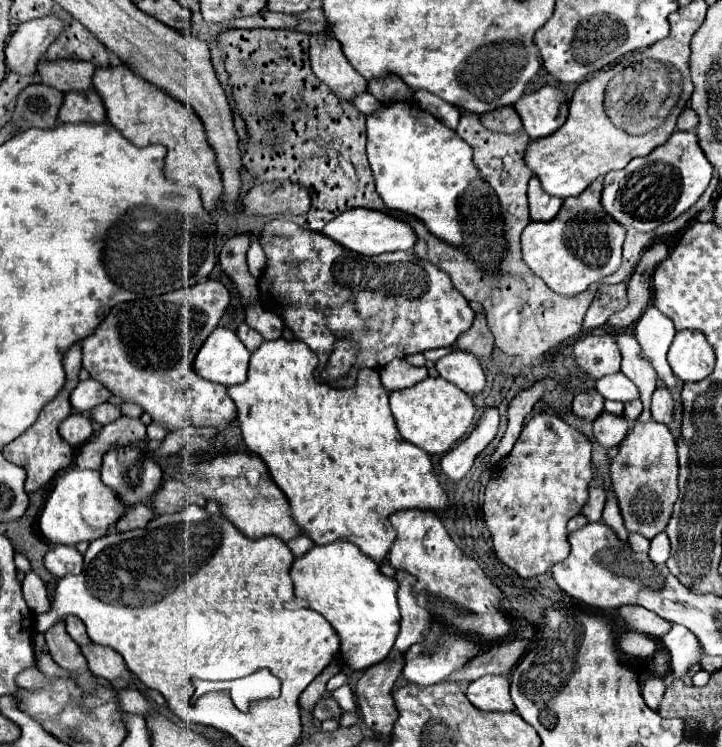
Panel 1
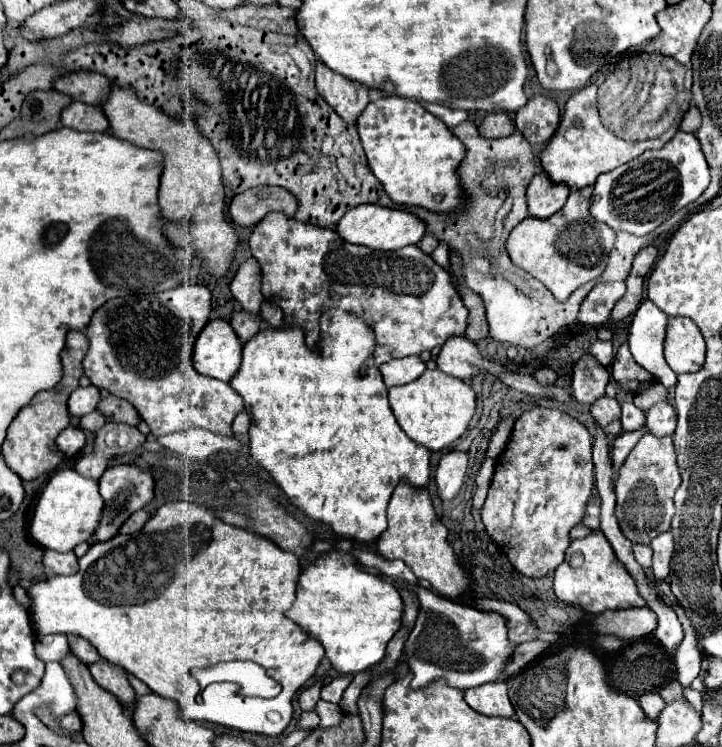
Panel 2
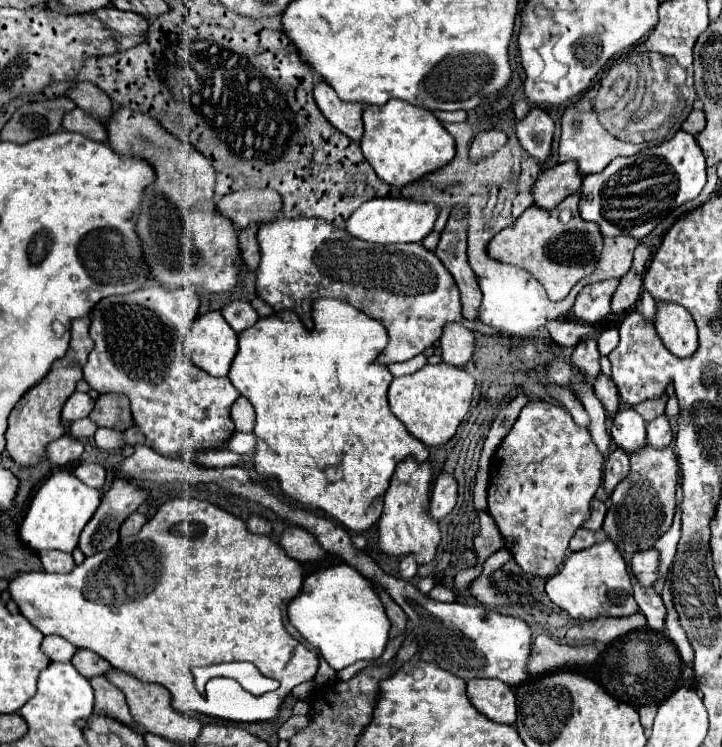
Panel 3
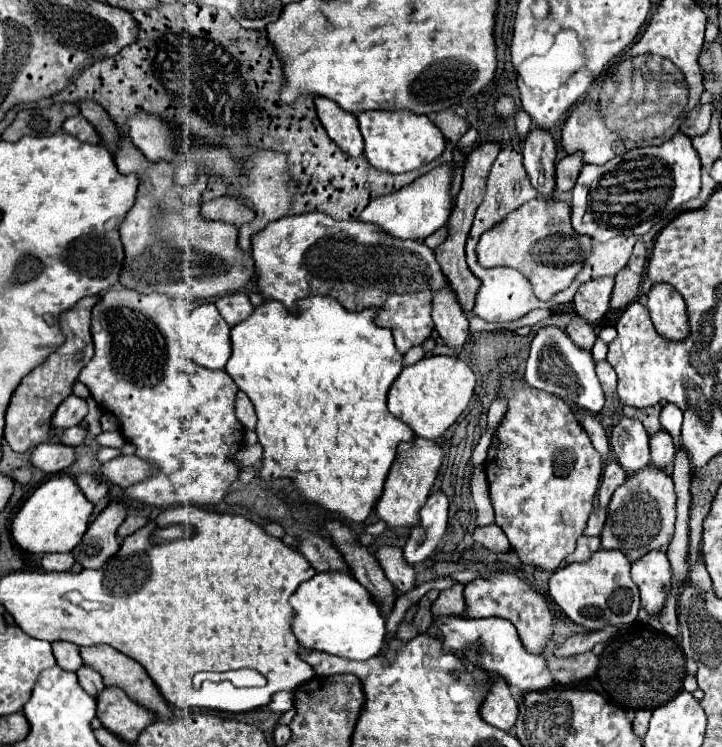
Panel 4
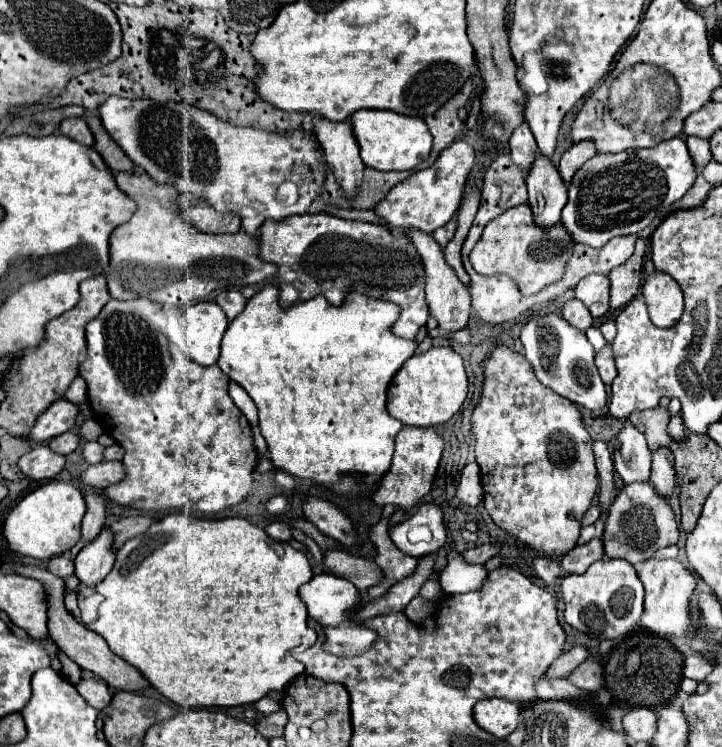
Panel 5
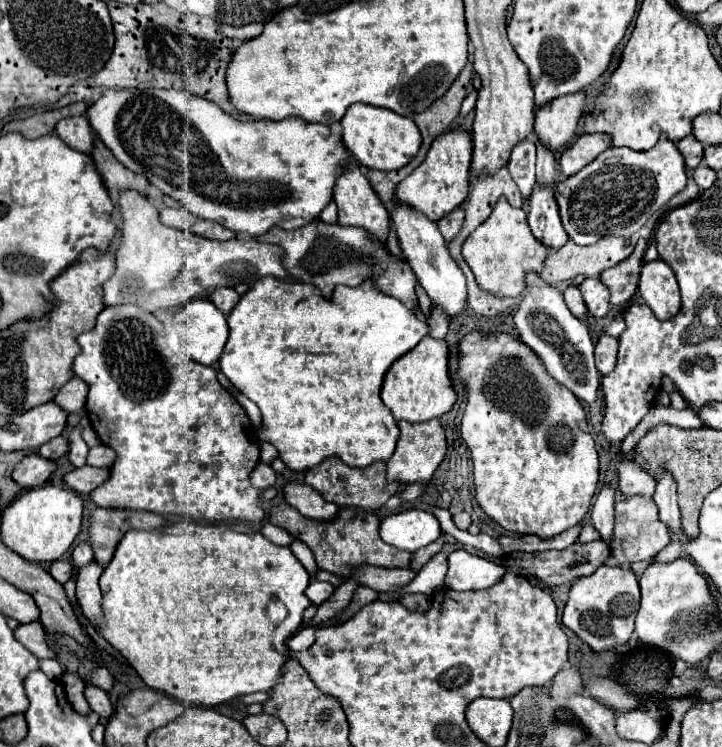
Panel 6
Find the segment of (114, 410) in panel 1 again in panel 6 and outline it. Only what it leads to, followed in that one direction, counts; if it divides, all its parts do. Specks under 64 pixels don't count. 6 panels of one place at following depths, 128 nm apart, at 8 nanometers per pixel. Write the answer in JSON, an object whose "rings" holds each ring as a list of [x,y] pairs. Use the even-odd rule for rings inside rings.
{"rings":[[[56,436],[54,440],[50,440],[38,448],[38,454],[48,460],[58,460],[66,452],[68,452],[68,440],[64,436]]]}

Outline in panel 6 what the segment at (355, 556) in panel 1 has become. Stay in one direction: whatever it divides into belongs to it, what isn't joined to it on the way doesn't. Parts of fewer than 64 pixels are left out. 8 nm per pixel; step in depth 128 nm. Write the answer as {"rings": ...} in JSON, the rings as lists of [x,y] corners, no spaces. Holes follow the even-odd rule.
{"rings":[[[310,582],[310,586],[306,588],[306,596],[314,606],[320,606],[322,602],[326,602],[334,592],[334,586],[330,582]]]}

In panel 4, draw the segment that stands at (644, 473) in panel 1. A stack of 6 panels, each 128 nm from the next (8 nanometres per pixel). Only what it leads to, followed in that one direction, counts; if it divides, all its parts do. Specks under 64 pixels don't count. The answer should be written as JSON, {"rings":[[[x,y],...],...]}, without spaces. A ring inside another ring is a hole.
{"rings":[[[648,462],[640,472],[634,472],[632,476],[626,478],[626,482],[620,488],[616,488],[608,504],[608,518],[604,530],[600,534],[602,548],[620,550],[626,554],[630,562],[634,562],[642,558],[646,552],[670,544],[674,536],[674,522],[676,522],[676,492],[672,478],[666,470],[656,468],[652,462]]]}

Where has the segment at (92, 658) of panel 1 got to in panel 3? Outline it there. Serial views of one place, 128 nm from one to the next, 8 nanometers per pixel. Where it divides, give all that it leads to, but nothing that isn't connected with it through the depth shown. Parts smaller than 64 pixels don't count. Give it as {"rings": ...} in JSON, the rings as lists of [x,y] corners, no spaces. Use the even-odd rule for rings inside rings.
{"rings":[[[106,674],[94,676],[90,680],[90,684],[92,684],[94,696],[96,696],[96,702],[94,702],[94,712],[96,714],[106,714],[106,716],[112,716],[112,718],[128,724],[128,726],[134,726],[134,720],[130,716],[130,708],[126,704],[124,692],[120,688],[116,688],[106,678]]]}

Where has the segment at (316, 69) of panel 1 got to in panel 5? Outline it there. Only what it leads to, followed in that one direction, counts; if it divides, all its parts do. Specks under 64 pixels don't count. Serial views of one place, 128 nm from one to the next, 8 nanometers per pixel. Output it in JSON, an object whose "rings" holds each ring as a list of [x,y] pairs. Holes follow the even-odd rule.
{"rings":[[[316,116],[314,132],[344,194],[354,194],[362,182],[364,162],[360,160],[360,146],[356,144],[356,136],[352,136],[352,126],[348,122],[332,124],[330,120],[320,120],[320,116]]]}

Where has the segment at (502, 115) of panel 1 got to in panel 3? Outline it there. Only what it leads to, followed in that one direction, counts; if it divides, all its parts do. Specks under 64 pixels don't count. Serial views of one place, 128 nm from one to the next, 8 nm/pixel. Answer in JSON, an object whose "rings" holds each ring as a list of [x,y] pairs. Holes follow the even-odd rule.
{"rings":[[[486,130],[486,132],[478,132],[474,142],[472,142],[472,148],[470,148],[470,156],[472,158],[484,158],[484,156],[490,156],[492,152],[500,150],[504,144],[506,144],[508,136],[502,132],[502,130]]]}

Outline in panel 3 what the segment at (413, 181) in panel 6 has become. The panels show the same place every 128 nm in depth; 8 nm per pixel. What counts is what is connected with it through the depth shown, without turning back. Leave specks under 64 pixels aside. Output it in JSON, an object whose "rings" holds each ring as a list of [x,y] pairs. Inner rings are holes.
{"rings":[[[376,198],[364,202],[356,212],[348,218],[346,230],[374,244],[396,244],[396,242],[422,242],[434,228],[438,210],[430,202],[412,202],[404,198]]]}

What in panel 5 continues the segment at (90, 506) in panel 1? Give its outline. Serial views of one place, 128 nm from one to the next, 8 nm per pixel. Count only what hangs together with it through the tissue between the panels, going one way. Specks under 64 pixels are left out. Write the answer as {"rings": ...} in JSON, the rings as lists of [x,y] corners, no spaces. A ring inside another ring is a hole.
{"rings":[[[50,480],[24,496],[4,520],[4,538],[8,546],[24,556],[38,560],[48,560],[56,554],[70,552],[70,548],[80,540],[80,524],[86,514],[86,502],[82,492],[68,482]]]}

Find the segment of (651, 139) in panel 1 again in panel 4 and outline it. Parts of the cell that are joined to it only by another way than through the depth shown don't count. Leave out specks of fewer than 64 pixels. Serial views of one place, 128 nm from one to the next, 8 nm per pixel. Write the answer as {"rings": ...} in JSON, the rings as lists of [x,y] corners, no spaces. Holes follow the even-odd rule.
{"rings":[[[584,100],[582,104],[578,104],[568,120],[562,126],[562,146],[566,150],[566,154],[574,154],[574,152],[582,152],[582,162],[584,164],[606,164],[608,160],[612,160],[618,154],[624,154],[626,150],[632,150],[632,142],[624,140],[620,136],[616,136],[616,132],[610,132],[598,112],[598,104],[594,100]]]}

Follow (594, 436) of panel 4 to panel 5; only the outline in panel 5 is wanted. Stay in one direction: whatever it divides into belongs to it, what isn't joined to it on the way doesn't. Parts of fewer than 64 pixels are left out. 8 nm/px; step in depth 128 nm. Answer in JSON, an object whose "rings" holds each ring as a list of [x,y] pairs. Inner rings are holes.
{"rings":[[[594,440],[594,454],[596,454],[596,466],[598,466],[598,476],[600,476],[600,496],[598,496],[598,504],[602,506],[602,520],[608,514],[608,506],[614,500],[614,492],[612,492],[612,482],[614,482],[614,464],[612,464],[612,456],[608,450],[608,444],[604,440]]]}

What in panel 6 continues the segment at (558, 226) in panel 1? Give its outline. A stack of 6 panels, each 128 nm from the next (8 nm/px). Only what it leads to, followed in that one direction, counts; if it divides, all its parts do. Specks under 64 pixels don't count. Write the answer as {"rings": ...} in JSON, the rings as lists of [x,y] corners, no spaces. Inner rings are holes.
{"rings":[[[506,200],[496,204],[490,218],[484,224],[480,224],[462,246],[462,256],[474,272],[478,286],[498,296],[524,294],[528,270],[540,274],[548,252],[550,248],[544,248],[544,244],[540,244],[540,240],[532,236],[526,224],[526,212],[522,208],[508,206]]]}

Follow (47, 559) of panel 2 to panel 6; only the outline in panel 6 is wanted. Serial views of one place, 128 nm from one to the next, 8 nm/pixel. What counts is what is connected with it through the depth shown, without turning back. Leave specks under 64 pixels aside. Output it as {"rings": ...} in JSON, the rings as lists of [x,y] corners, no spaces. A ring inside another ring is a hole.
{"rings":[[[56,560],[56,562],[52,562],[52,566],[50,566],[50,574],[52,574],[54,580],[58,580],[60,584],[66,584],[66,582],[72,578],[72,572],[74,572],[74,568],[72,568],[72,564],[66,562],[66,560]]]}

